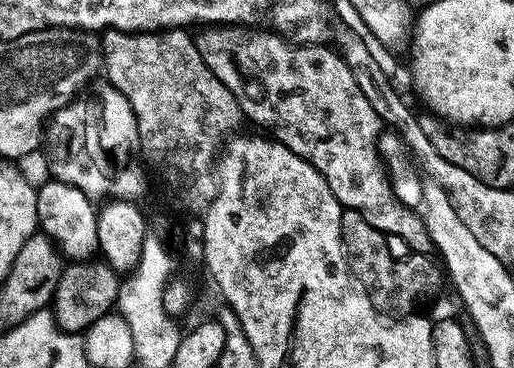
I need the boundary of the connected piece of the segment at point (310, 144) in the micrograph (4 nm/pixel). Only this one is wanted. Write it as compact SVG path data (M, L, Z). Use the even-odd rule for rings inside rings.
M214 25L203 30L206 32L202 36L200 34L197 36L198 52L204 57L208 69L212 69L214 76L236 97L238 107L247 120L250 118L256 126L266 130L263 132L269 133L277 142L292 149L292 153L296 153L304 161L312 164L324 177L324 181L328 181L328 189L332 189L332 193L343 208L358 211L364 217L364 221L368 221L370 219L370 187L374 187L374 167L378 167L378 163L374 163L374 135L383 138L384 124L382 118L376 113L376 109L372 109L372 105L368 105L368 97L364 97L364 89L360 89L360 85L356 85L356 77L350 66L346 64L345 58L330 45L305 46L289 42L281 35L271 33L269 30L266 30L267 32L238 30L242 29L234 25Z

